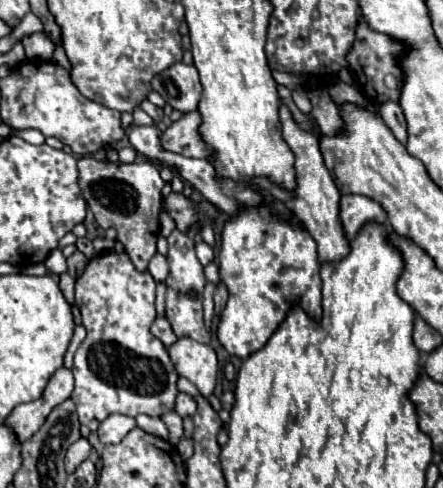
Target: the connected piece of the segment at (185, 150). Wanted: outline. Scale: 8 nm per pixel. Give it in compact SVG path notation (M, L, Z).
M197 111L183 115L179 121L171 123L167 131L161 135L161 145L165 151L179 153L185 157L199 157L205 159L209 155L209 149L197 141L197 125L201 123L201 117Z

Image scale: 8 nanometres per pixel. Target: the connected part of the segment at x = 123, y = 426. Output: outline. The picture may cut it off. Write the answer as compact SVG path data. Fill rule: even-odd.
M109 415L97 429L99 441L105 445L115 445L121 443L121 439L135 427L135 419L133 417L125 417L125 415Z

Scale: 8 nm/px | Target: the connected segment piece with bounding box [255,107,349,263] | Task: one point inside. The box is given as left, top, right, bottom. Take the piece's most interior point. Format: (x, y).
(316, 203)

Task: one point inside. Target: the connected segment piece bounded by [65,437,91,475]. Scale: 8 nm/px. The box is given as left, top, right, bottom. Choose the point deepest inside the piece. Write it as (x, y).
(79, 451)

